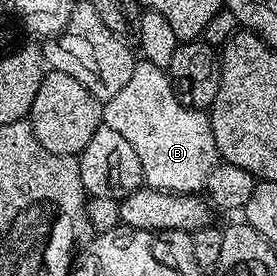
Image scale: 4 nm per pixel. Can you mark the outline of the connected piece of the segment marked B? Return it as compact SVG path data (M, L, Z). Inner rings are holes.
M136 61L129 84L117 96L103 102L103 125L129 140L137 160L141 160L143 181L150 189L198 195L206 187L209 172L213 172L217 161L210 117L202 110L186 106L175 95L164 67Z

